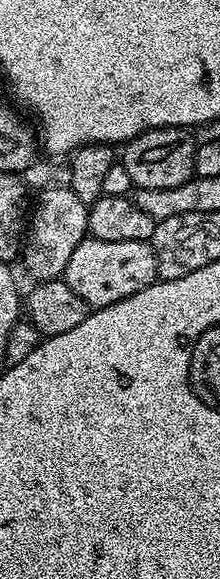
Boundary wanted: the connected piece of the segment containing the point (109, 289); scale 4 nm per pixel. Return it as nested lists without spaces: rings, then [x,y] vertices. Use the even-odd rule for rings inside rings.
[[[87,235],[73,248],[73,255],[70,256],[61,279],[73,287],[76,295],[85,299],[88,307],[103,309],[129,295],[137,295],[137,291],[155,284],[158,277],[157,259],[148,242],[109,243],[105,239]]]

